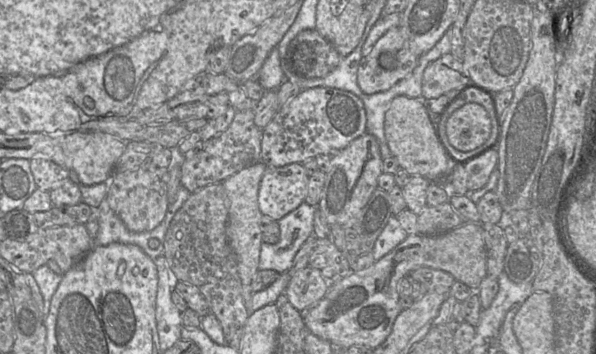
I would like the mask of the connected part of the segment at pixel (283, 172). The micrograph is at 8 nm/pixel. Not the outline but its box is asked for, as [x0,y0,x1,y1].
[258,163,308,221]

